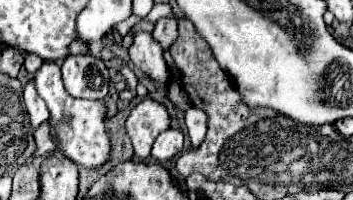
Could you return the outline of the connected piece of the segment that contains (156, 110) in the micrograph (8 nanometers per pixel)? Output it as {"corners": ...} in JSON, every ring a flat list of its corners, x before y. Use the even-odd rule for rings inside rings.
{"corners":[[145,97,130,111,124,127,132,141,134,155,146,159,150,155,156,135,170,127,170,115,164,105]]}

